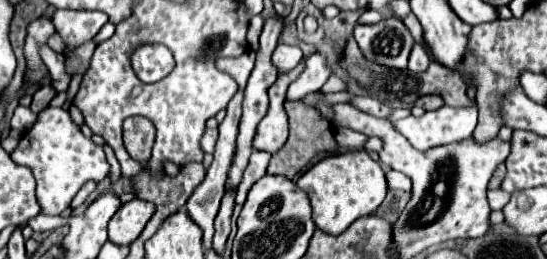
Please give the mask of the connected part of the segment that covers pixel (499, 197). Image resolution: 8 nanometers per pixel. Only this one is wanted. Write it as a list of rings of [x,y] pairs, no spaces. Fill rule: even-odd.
[[[493,189],[493,191],[487,193],[487,201],[489,201],[489,207],[493,211],[501,211],[509,203],[509,197],[511,195],[505,193],[505,191],[501,191],[501,189]]]

